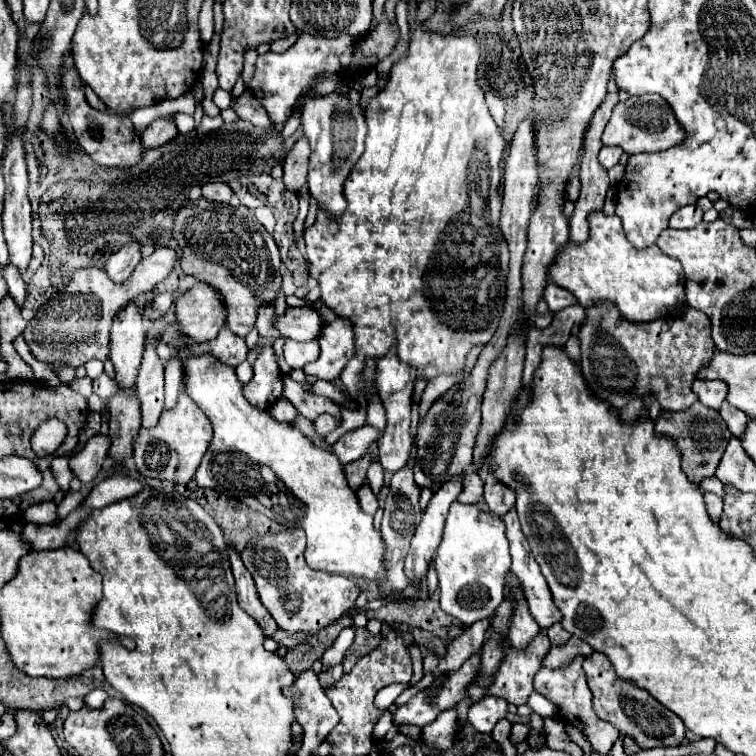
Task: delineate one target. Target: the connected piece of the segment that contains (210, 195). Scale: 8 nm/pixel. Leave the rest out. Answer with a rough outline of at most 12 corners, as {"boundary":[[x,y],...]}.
{"boundary":[[224,182],[202,186],[202,198],[228,204],[232,190]]}

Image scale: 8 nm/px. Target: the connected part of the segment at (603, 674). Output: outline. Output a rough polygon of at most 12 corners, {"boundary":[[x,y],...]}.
{"boundary":[[606,654],[584,660],[594,712],[642,748],[680,746],[684,722]]}

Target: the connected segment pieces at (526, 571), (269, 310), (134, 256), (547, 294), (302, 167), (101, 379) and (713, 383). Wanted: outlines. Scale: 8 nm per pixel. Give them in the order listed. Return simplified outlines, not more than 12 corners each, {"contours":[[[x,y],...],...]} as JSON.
{"contours":[[[516,508],[502,520],[512,572],[524,586],[532,618],[546,630],[560,622]],[[284,292],[276,306],[264,306],[256,320],[260,338],[278,340],[284,338],[274,330],[274,316],[286,312]],[[136,242],[110,256],[104,270],[112,282],[124,284],[142,258]],[[548,282],[544,290],[550,312],[576,304],[568,290]],[[300,138],[284,160],[284,184],[302,190],[310,144]],[[106,372],[92,382],[94,394],[100,398],[110,398],[112,378]],[[694,380],[704,406],[720,410],[726,386],[720,380]]]}

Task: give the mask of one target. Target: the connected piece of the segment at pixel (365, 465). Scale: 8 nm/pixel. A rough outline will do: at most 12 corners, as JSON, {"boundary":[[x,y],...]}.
{"boundary":[[374,454],[350,462],[346,478],[352,490],[366,482],[366,470],[372,462],[378,462]]}

